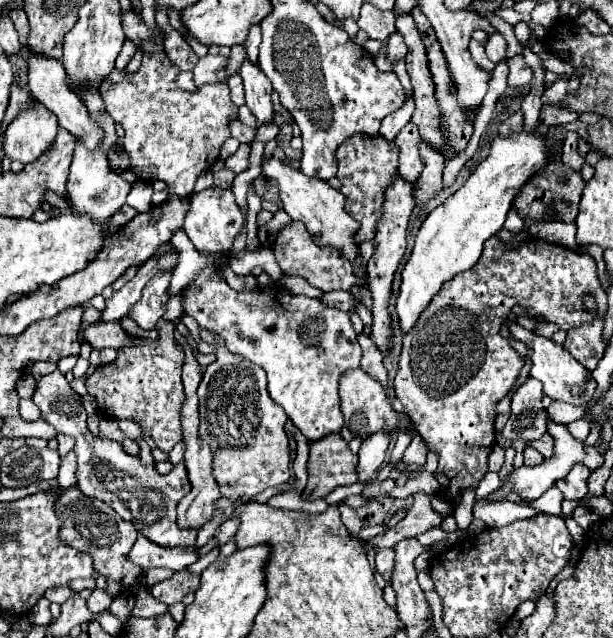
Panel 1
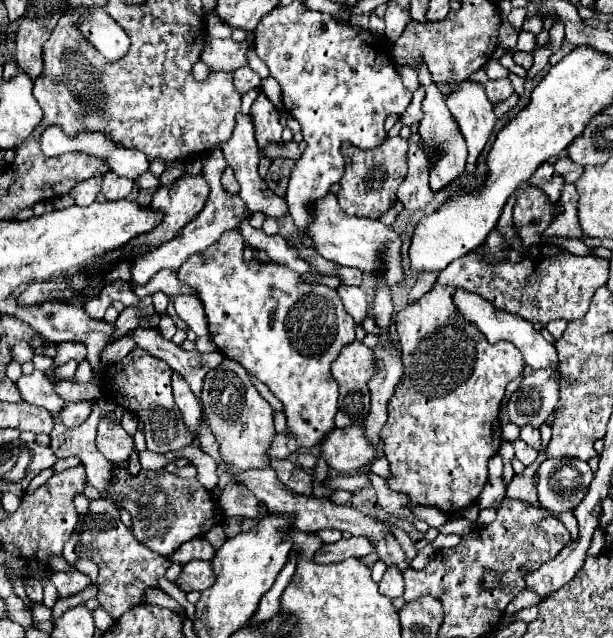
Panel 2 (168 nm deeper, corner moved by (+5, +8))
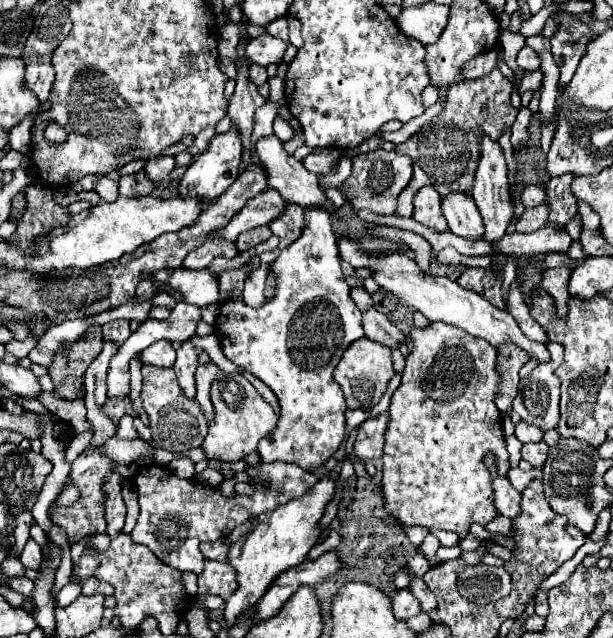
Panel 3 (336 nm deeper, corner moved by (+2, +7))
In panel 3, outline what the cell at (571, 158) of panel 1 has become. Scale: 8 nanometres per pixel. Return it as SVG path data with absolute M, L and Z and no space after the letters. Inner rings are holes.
M547 203L533 207L533 209L525 209L525 213L521 215L521 219L515 225L517 233L533 233L533 231L541 229L547 223L547 217L549 217Z

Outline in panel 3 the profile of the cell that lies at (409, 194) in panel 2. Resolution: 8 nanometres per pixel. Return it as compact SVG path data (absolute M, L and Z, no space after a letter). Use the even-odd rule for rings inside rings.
M421 189L421 193L417 193L413 219L439 233L447 231L447 221L441 213L441 197L437 197L435 189Z

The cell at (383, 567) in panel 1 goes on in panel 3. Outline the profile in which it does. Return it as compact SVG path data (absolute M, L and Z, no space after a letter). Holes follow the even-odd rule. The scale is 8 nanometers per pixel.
M401 589L397 597L393 597L393 613L397 621L409 621L411 617L421 613L421 607L419 601L407 589Z

